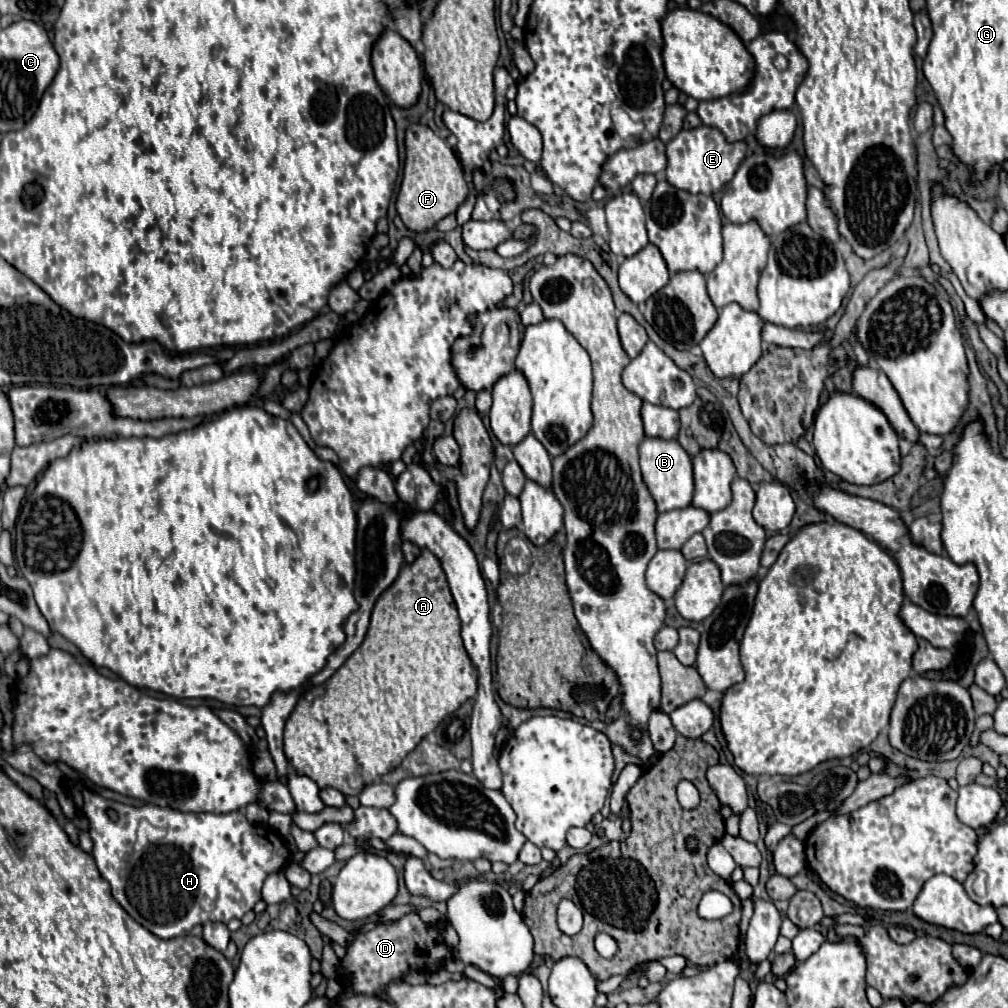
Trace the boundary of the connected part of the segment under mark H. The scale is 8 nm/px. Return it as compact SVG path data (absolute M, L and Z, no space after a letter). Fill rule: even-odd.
M70 782L70 790L72 790L74 802L80 806L80 810L90 820L90 838L94 842L92 856L96 860L96 866L98 866L102 878L110 884L114 900L138 924L142 924L146 930L150 930L154 936L158 936L162 940L170 940L170 938L188 934L192 926L204 924L208 920L222 922L222 924L228 924L232 918L240 920L260 900L260 890L262 890L264 878L272 872L286 868L290 862L290 852L288 852L282 836L272 826L250 824L240 810L226 812L226 814L206 814L206 812L194 814L194 812L178 812L172 808L158 808L158 806L150 806L150 804L146 804L142 808L134 808L128 804L106 800L76 782ZM108 810L114 810L118 814L116 822L110 820ZM142 820L148 820L152 826L158 826L166 832L160 846L156 846L152 852L148 852L148 856L138 854L134 850L136 830Z

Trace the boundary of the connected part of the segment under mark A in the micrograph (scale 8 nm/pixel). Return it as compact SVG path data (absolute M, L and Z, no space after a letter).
M424 548L414 564L404 564L402 566L400 576L378 598L378 602L376 602L376 606L372 610L372 620L370 620L370 628L368 628L368 634L366 634L364 642L344 662L344 666L338 668L334 672L334 676L324 682L324 692L322 692L322 686L316 686L316 688L312 688L310 692L306 692L298 700L298 704L294 706L294 712L286 720L286 728L284 728L284 754L288 758L288 764L296 770L296 774L312 778L318 784L320 790L336 788L336 790L340 790L346 796L358 796L366 786L370 786L374 780L378 780L378 776L384 776L384 774L392 772L394 768L398 768L402 764L402 760L408 756L408 752L412 752L426 734L434 732L436 726L446 716L454 714L468 698L475 697L475 695L476 676L474 676L474 668L470 668L470 658L466 656L466 650L462 648L462 638L458 636L458 610L454 608L454 598L450 596L446 574L442 572L442 566L438 564L438 558L430 550Z

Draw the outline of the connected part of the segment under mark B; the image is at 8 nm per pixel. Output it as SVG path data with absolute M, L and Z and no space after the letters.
M644 438L640 442L640 470L644 484L648 486L658 512L668 512L676 508L686 508L692 504L694 480L692 480L692 460L686 450L678 444L678 440L662 440L662 438Z

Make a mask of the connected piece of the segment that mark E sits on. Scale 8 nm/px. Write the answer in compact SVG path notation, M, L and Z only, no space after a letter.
M698 126L694 130L682 130L676 138L672 138L666 144L666 182L674 188L692 192L692 194L714 194L724 184L730 182L730 176L734 176L738 164L742 162L746 152L744 142L728 144L724 136L716 128Z

